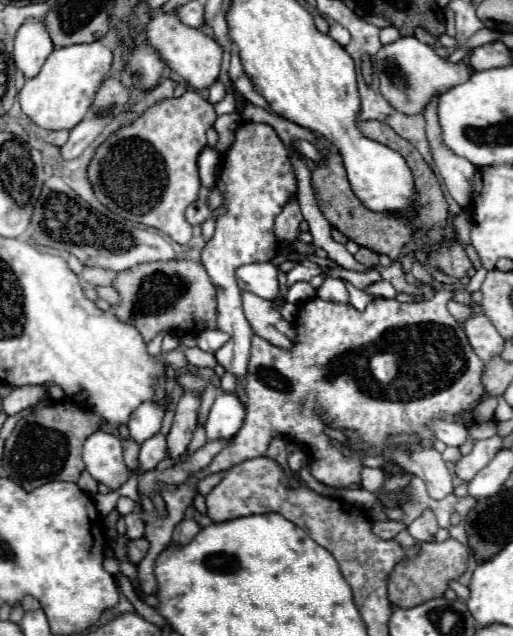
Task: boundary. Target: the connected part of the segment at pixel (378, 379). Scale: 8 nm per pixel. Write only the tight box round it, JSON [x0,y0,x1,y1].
[137,290,489,594]

